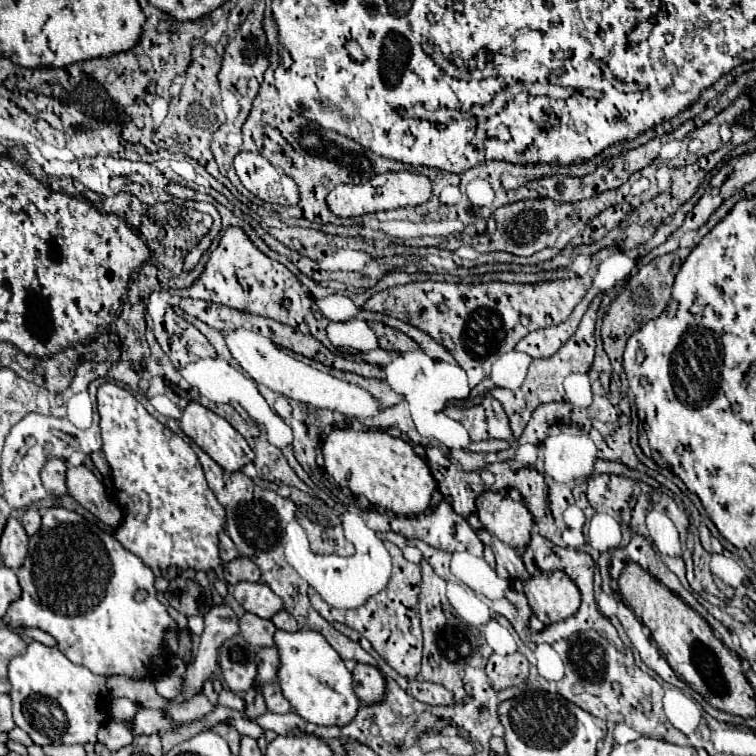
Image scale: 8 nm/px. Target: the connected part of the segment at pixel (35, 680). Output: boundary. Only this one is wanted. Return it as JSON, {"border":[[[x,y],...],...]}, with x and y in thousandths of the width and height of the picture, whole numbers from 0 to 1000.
{"border":[[[41,849],[30,868],[12,876],[12,902],[17,952],[46,984],[126,984],[126,971],[144,947],[147,918],[139,907],[139,894],[128,894],[112,881],[97,878],[75,857]]]}

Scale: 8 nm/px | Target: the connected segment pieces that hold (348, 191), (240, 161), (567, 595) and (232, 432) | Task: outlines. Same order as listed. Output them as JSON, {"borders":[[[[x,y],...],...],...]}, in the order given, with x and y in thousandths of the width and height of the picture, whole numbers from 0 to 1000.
{"borders":[[[[530,225],[530,228],[509,228],[491,235],[485,243],[448,243],[433,259],[433,270],[440,283],[448,287],[472,287],[499,278],[522,278],[533,272],[554,272],[562,270],[573,259],[570,238],[560,230]]],[[[316,201],[311,206],[311,228],[319,243],[340,262],[358,270],[393,270],[396,249],[374,228],[366,228],[361,217],[345,204]]],[[[726,757],[692,770],[694,788],[705,812],[718,825],[731,825],[766,807],[769,786],[747,757]]],[[[250,532],[247,534],[247,540],[242,542],[242,550],[239,550],[239,556],[237,556],[237,563],[239,563],[239,569],[266,593],[266,595],[271,595],[295,622],[300,622],[300,624],[313,624],[313,622],[319,622],[327,611],[335,611],[335,606],[337,606],[337,601],[335,601],[335,595],[329,593],[329,587],[327,583],[298,553],[292,553],[292,550],[287,550],[284,545],[279,545],[279,542],[274,542],[274,540],[269,540],[266,534],[261,534],[261,532]]]]}

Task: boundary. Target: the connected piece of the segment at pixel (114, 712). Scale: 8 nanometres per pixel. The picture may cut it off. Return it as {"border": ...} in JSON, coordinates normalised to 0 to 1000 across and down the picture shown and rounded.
{"border":[[[152,923],[147,929],[147,950],[152,955],[168,955],[168,952],[173,952],[181,939],[184,937],[173,926],[168,926],[168,923]]]}

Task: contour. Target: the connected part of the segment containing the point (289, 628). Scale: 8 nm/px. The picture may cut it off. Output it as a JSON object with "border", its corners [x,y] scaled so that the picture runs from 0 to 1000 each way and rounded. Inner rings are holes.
{"border":[[[377,807],[366,810],[366,812],[358,817],[358,823],[364,825],[366,833],[377,833],[377,836],[393,836],[393,833],[396,833],[393,820],[390,820],[382,810],[377,810]]]}

